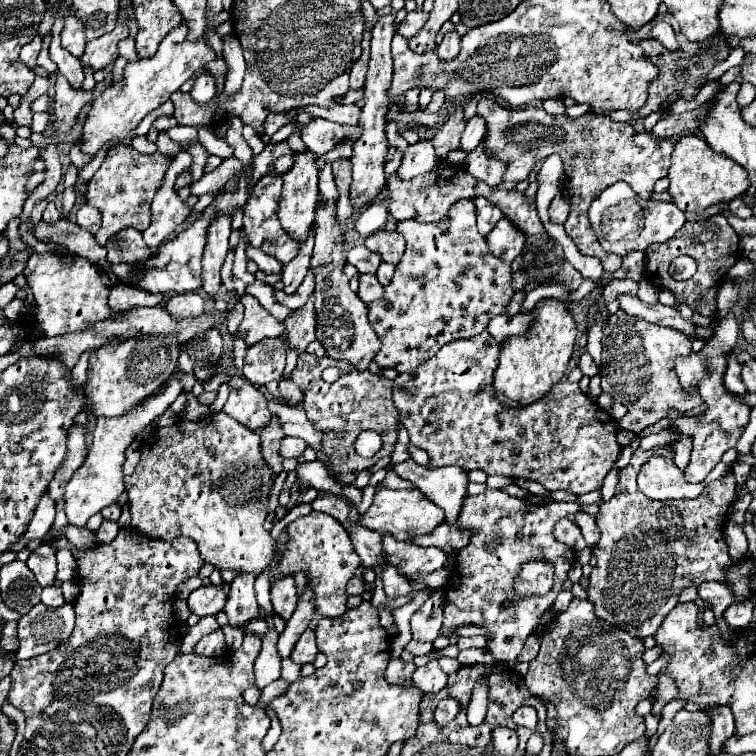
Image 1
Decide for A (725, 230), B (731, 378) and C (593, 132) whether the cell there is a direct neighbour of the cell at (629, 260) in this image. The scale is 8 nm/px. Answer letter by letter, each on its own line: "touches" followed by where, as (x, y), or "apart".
A: touches (645, 264)
B: apart
C: touches (619, 266)

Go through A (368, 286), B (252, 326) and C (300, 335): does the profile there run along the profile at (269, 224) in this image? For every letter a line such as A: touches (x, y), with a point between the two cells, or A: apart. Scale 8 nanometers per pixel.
A: apart
B: apart
C: apart

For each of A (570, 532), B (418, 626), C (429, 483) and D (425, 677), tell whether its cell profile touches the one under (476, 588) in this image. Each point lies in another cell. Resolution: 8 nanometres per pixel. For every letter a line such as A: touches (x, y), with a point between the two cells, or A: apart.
A: touches (559, 540)
B: touches (443, 607)
C: touches (461, 508)
D: apart

